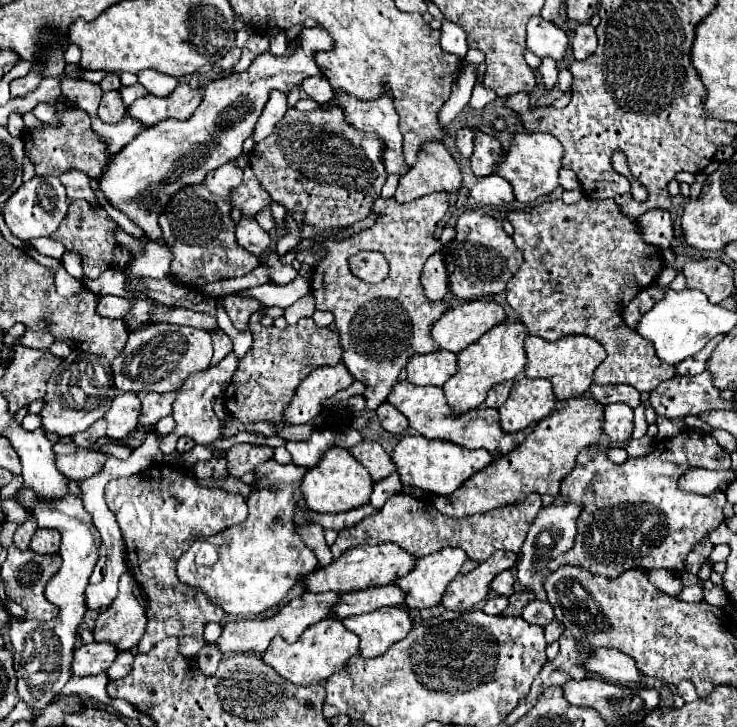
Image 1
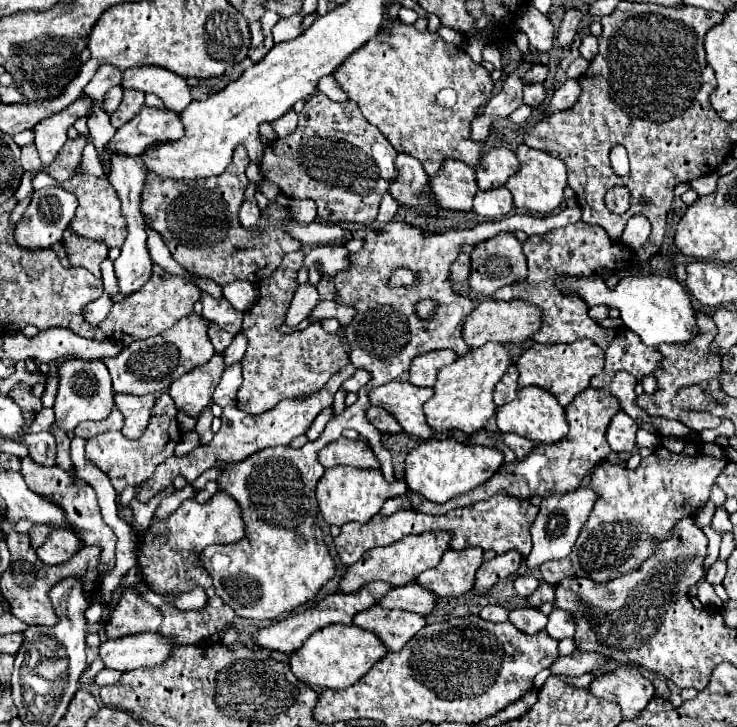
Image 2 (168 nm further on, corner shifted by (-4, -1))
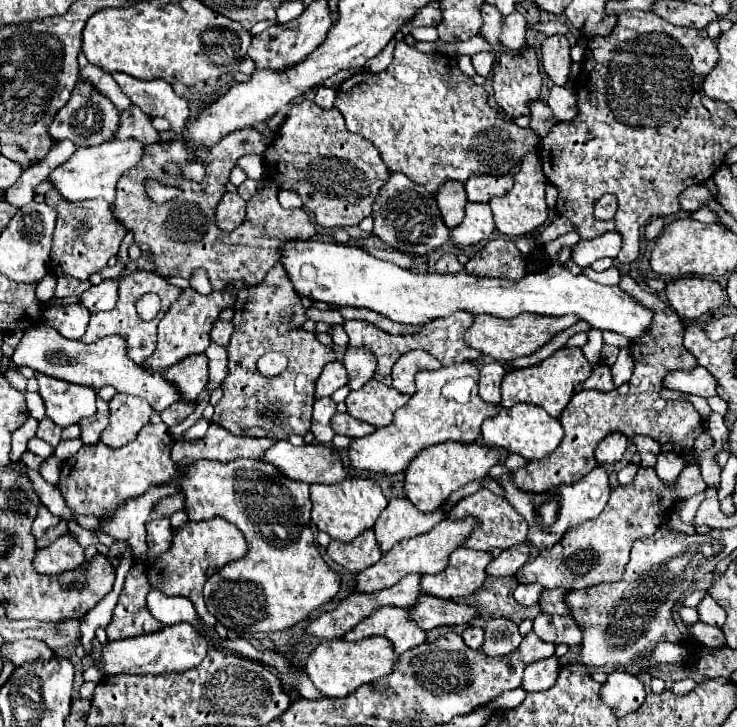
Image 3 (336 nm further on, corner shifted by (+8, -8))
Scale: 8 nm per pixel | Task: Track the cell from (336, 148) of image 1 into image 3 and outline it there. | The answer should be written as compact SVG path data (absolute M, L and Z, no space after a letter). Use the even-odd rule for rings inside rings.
M304 100L290 106L274 142L270 142L264 154L264 176L278 188L298 192L318 226L350 228L370 216L372 202L390 178L390 170L372 142L346 128L340 110L322 110Z

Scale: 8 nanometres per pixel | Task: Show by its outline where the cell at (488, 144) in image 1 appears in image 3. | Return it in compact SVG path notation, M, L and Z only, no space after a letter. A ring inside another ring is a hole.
M472 176L466 182L470 202L490 202L494 196L504 196L512 190L512 176Z

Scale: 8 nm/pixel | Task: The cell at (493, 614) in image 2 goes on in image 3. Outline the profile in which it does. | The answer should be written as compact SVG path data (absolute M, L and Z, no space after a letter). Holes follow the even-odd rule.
M468 626L462 636L464 636L464 644L468 648L480 648L480 644L484 640L484 630L478 626Z

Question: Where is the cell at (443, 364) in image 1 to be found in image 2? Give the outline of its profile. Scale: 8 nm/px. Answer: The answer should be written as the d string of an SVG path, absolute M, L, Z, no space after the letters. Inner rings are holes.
M450 349L430 351L430 353L424 353L424 355L416 357L410 365L410 383L418 385L418 387L434 387L438 371L442 367L454 363L456 357L458 355Z

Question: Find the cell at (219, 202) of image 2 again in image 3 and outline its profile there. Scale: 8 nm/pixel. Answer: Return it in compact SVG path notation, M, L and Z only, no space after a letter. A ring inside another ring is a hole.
M234 130L232 134L226 134L226 138L222 138L216 146L206 148L202 152L202 160L206 160L206 178L202 182L182 180L166 172L168 162L178 160L178 146L182 144L186 142L172 140L146 146L142 162L128 170L116 186L114 216L134 232L134 240L138 244L148 246L151 252L151 256L141 255L138 260L131 260L122 270L120 278L140 270L155 272L160 276L190 278L192 270L204 268L214 290L244 290L262 282L268 270L278 262L280 244L286 238L314 238L316 228L306 210L284 210L276 194L264 194L264 218L244 218L240 228L232 232L222 232L214 224L214 210L226 192L224 184L228 182L234 160L246 154L263 156L268 147L260 130ZM144 178L156 178L168 186L178 186L182 194L164 206L156 206L144 194Z

